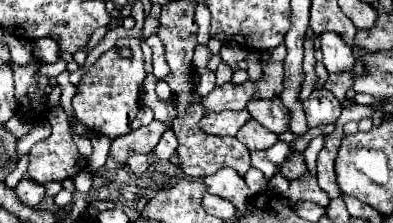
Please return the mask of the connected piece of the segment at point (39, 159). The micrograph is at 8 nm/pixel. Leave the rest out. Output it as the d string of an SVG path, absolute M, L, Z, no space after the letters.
M53 106L47 114L47 120L53 126L53 132L47 140L37 142L29 150L31 162L27 168L27 174L41 184L73 178L87 166L87 160L79 154L71 138L71 128L63 106Z

